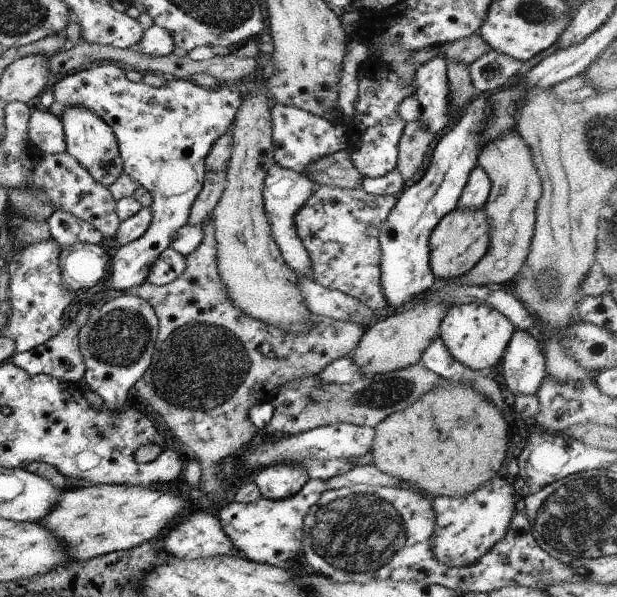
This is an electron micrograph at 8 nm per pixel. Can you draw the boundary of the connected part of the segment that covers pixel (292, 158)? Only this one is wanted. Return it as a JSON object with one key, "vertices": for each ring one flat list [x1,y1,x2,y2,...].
{"vertices":[[275,104,270,109,272,117,272,140,274,159,281,167,303,173,308,177,306,167,314,161,335,152,348,149,343,125,335,126,325,118,317,117,305,110]]}

